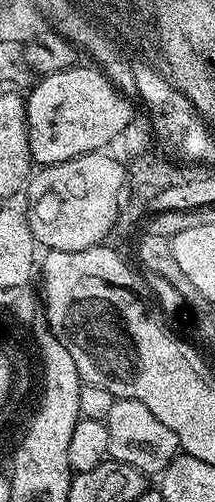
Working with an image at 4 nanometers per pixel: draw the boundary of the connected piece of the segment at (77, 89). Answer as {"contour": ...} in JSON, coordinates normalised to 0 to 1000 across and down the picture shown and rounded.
{"contour":[[[353,127],[312,139],[205,147],[140,173],[121,189],[126,269],[149,325],[186,333],[260,331],[381,307],[433,307],[498,295],[553,265],[586,261],[609,243],[600,195],[512,161],[479,139],[437,129]]]}

